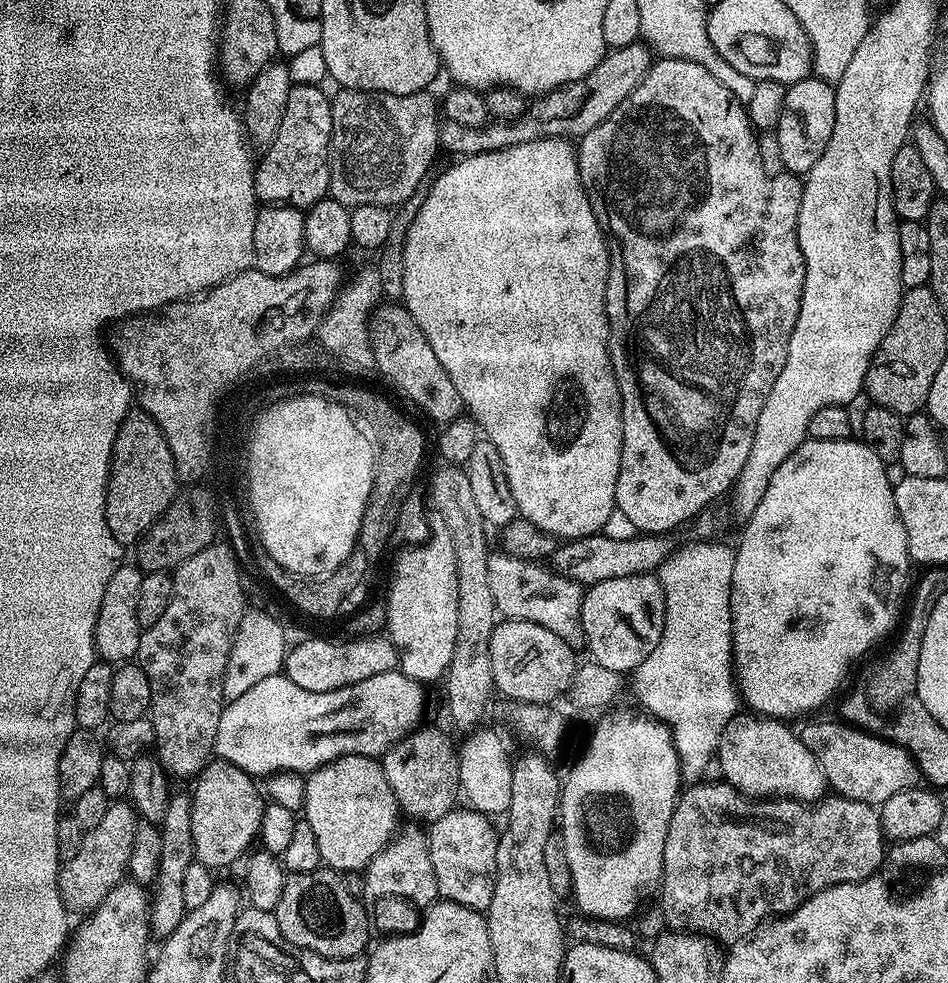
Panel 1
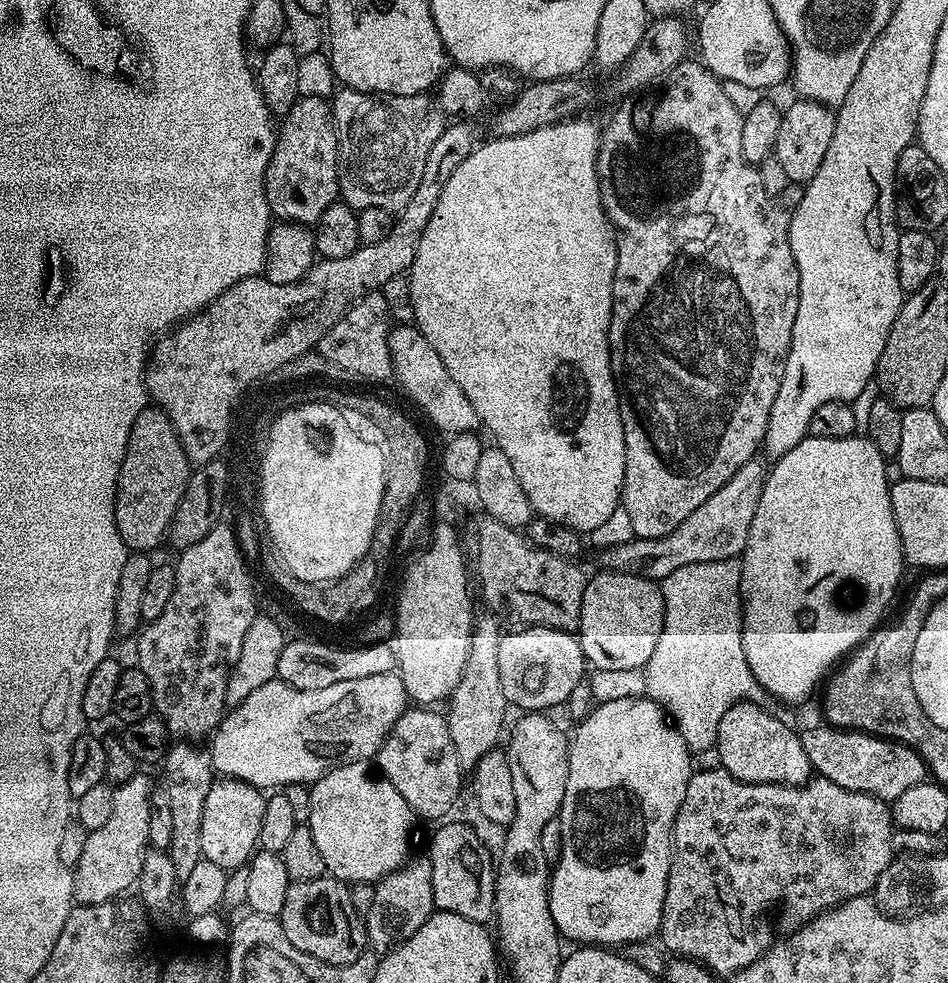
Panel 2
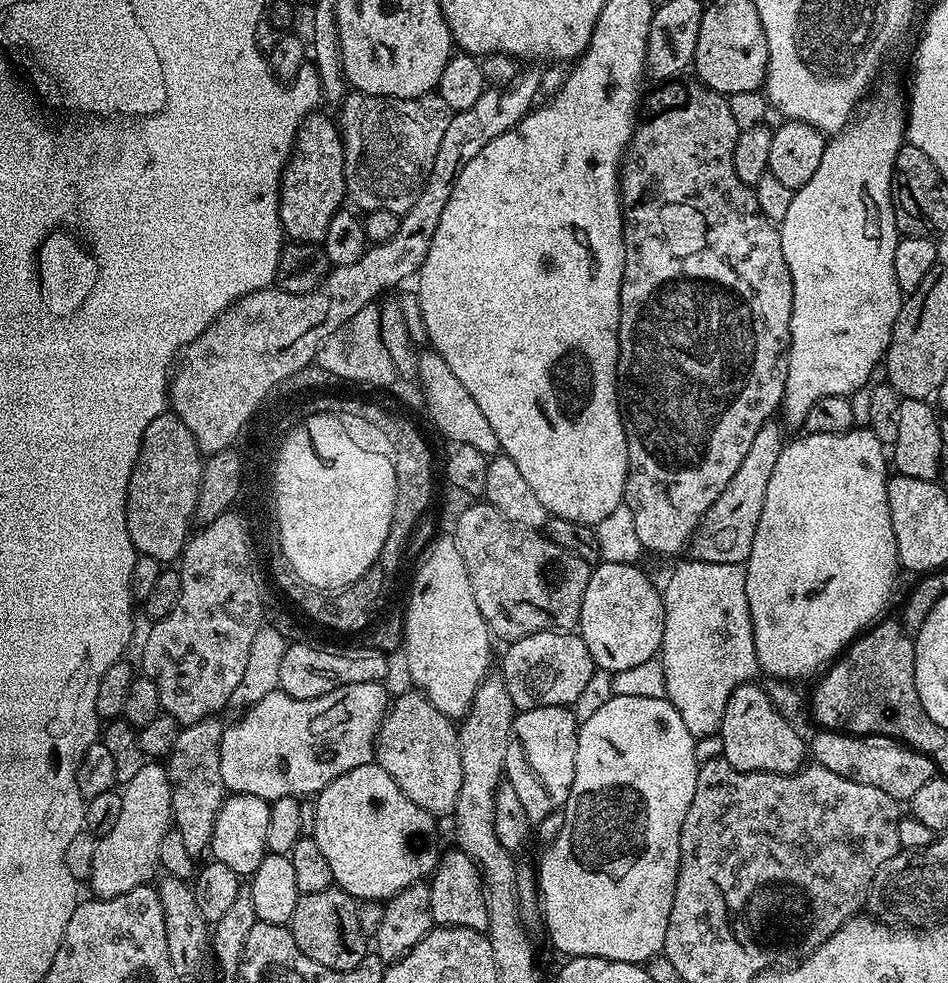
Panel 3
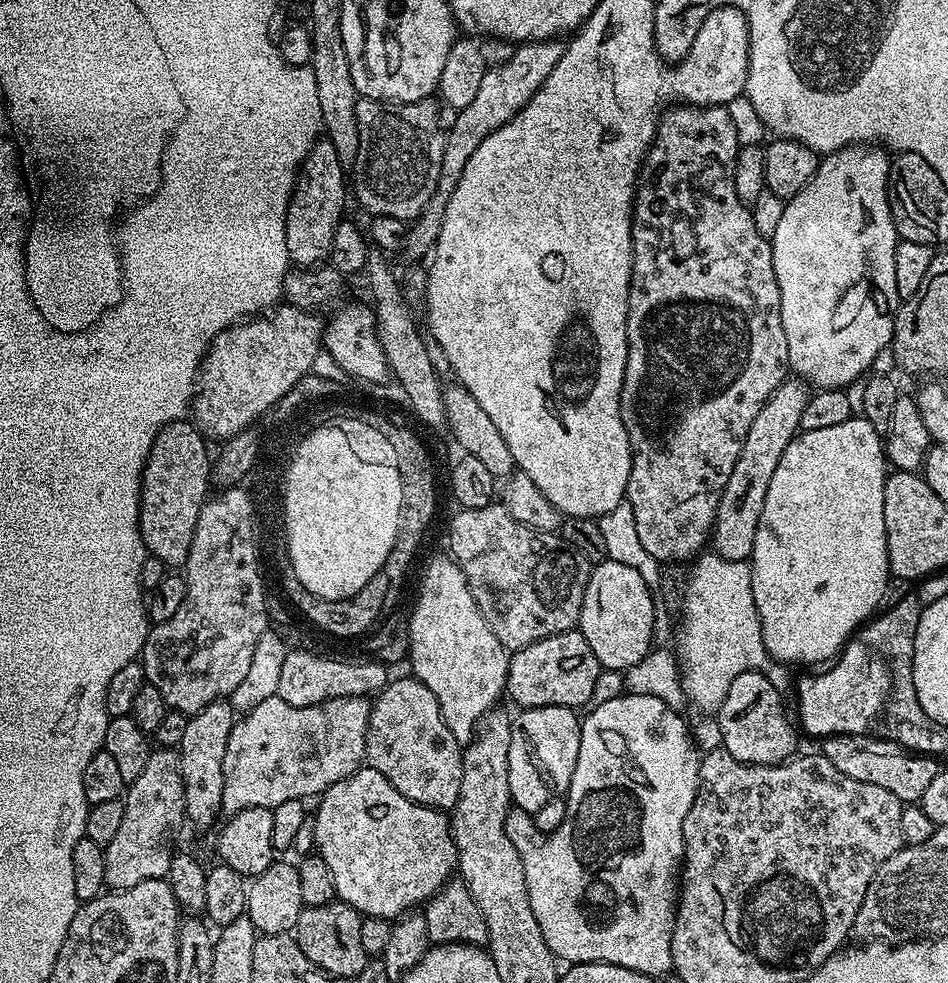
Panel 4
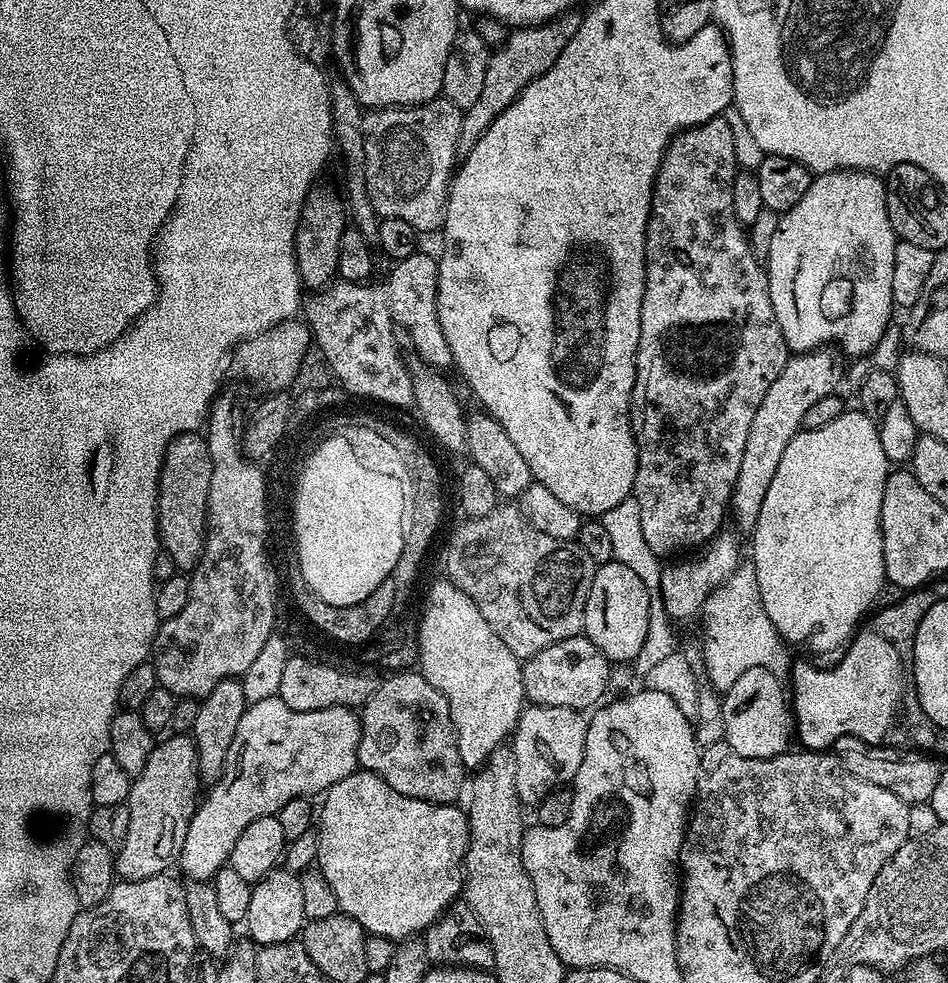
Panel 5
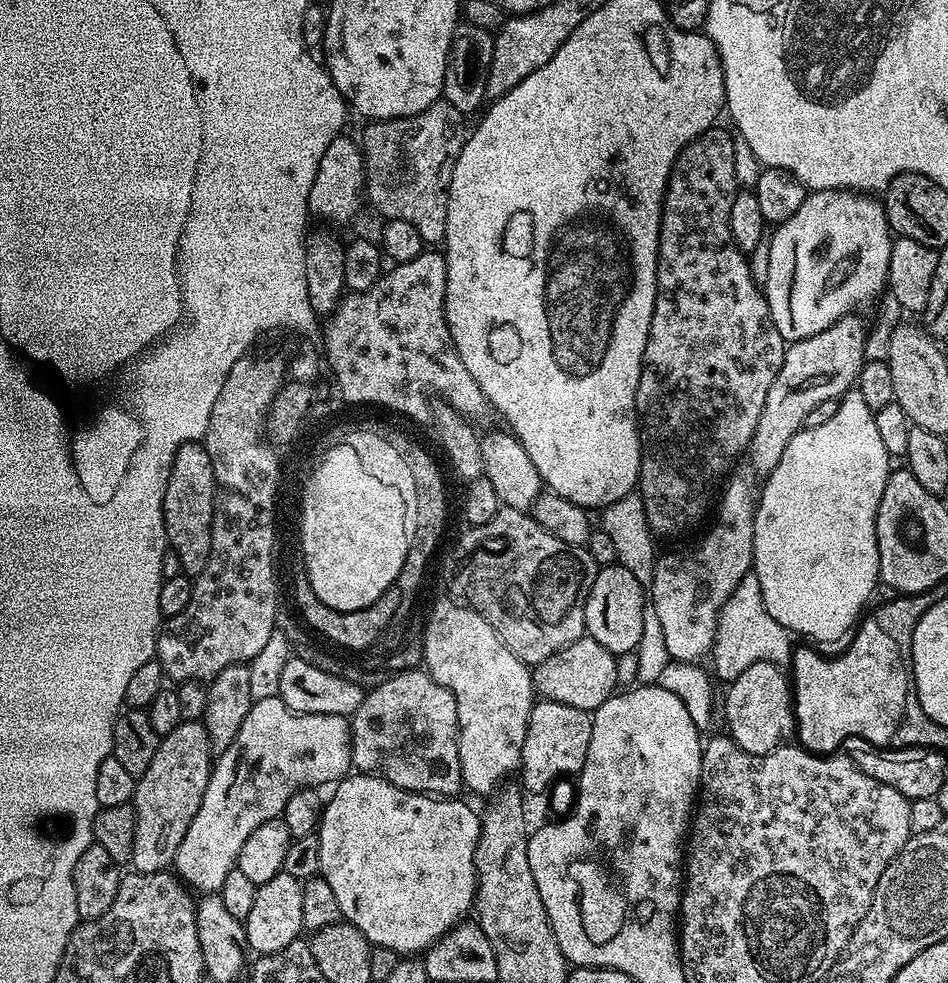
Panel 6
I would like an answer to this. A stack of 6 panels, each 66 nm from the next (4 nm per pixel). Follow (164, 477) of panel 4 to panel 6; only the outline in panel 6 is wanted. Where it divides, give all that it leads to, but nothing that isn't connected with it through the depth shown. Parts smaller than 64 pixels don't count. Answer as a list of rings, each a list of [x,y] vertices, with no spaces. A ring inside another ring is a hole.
[[[203,443],[184,444],[176,455],[164,495],[164,521],[171,551],[176,552],[185,573],[191,577],[206,570],[212,549],[212,529],[218,519],[218,489],[214,466]]]

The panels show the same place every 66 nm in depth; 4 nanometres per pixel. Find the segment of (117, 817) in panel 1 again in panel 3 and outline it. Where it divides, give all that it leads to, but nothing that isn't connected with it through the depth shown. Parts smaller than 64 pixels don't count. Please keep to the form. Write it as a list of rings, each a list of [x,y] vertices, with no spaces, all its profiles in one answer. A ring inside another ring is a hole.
[[[145,762],[142,770],[134,774],[134,778],[122,788],[122,808],[109,833],[99,837],[94,850],[94,866],[90,877],[92,884],[91,895],[93,897],[109,900],[118,894],[126,894],[138,886],[149,883],[155,872],[161,871],[160,851],[162,842],[168,837],[173,827],[174,819],[172,814],[172,782],[168,777],[168,769],[160,762]]]

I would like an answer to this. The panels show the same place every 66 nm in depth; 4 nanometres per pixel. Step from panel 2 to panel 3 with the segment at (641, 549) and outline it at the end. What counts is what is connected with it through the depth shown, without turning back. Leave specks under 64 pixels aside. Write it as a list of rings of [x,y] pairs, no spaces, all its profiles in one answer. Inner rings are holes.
[[[775,419],[768,420],[758,430],[758,435],[750,445],[742,466],[734,473],[734,478],[726,482],[726,490],[718,494],[714,506],[696,525],[691,541],[686,548],[687,555],[694,560],[712,562],[714,565],[736,565],[747,563],[750,550],[753,549],[754,530],[758,530],[758,518],[762,518],[762,502],[766,502],[766,482],[774,474],[778,454],[786,443],[785,429]]]

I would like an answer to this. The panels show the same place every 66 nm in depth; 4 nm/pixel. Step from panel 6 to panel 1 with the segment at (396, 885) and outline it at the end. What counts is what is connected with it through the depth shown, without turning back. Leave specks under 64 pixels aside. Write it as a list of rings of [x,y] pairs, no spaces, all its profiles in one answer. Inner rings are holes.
[[[343,756],[307,773],[306,802],[302,816],[310,822],[310,830],[314,830],[321,861],[327,867],[345,874],[363,873],[368,864],[388,847],[398,831],[396,819],[401,819],[402,813],[400,803],[394,798],[394,790],[390,790],[390,782],[386,782],[384,766],[379,759],[370,756]]]

